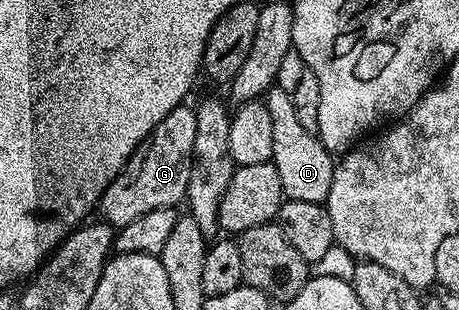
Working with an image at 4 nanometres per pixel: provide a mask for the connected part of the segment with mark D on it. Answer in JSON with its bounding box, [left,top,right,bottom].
[264,85,335,203]

